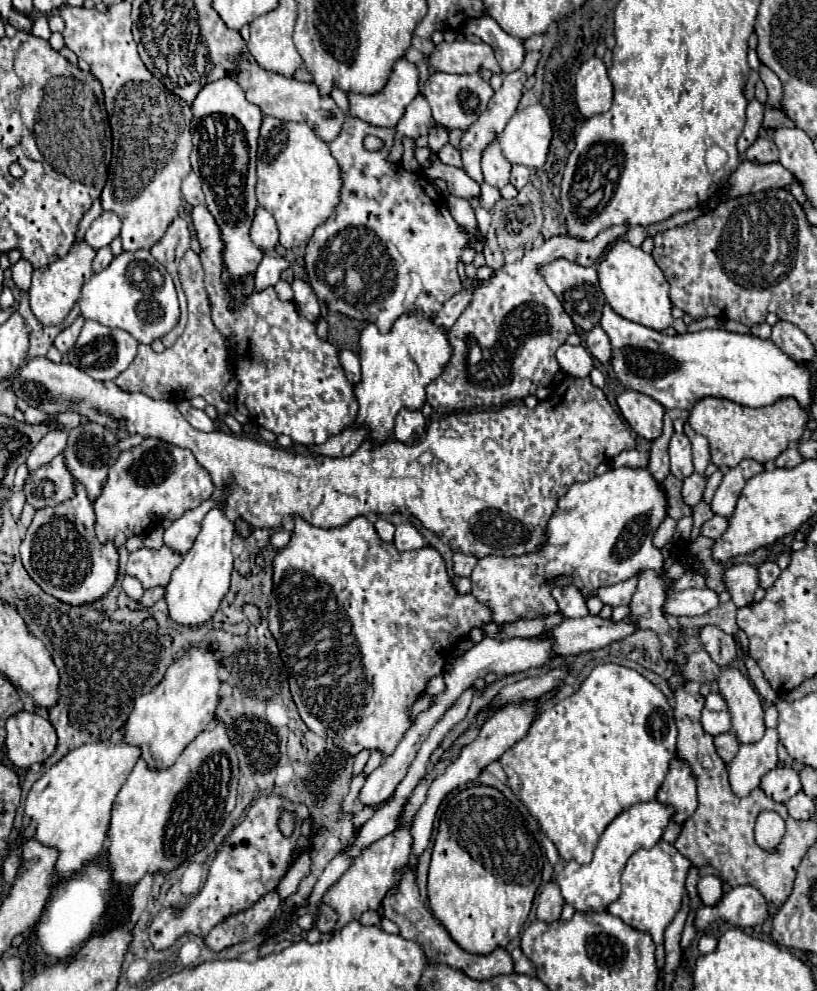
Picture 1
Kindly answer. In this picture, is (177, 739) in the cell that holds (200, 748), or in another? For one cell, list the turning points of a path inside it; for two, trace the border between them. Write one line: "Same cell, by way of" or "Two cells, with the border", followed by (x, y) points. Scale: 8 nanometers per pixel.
Two cells, with the border (155, 772), (164, 771), (172, 767), (179, 758), (179, 755), (185, 750), (185, 747), (191, 741), (194, 741), (199, 733), (210, 729), (216, 721)

